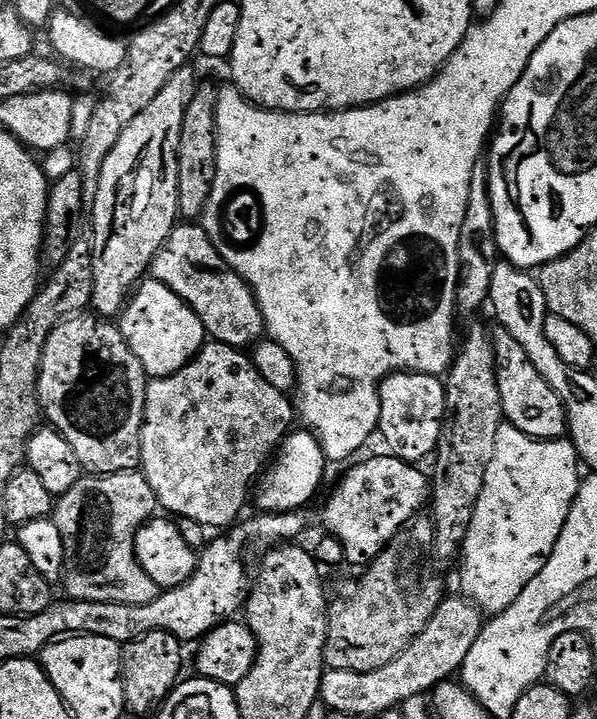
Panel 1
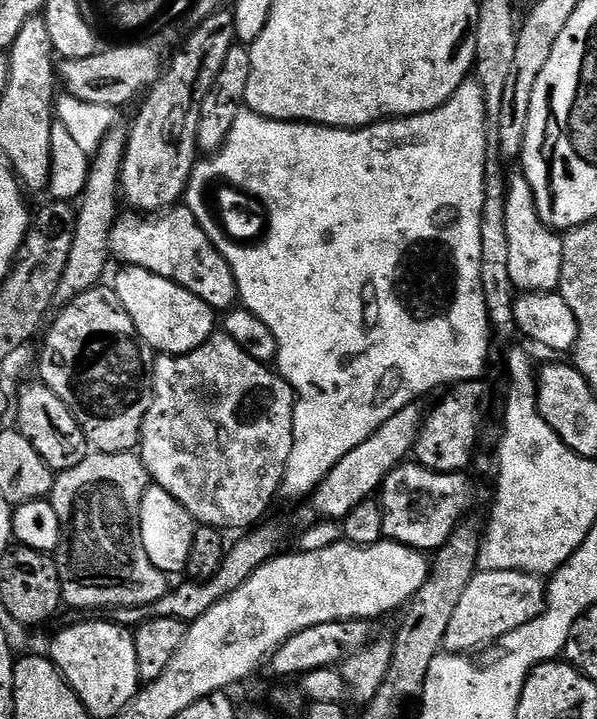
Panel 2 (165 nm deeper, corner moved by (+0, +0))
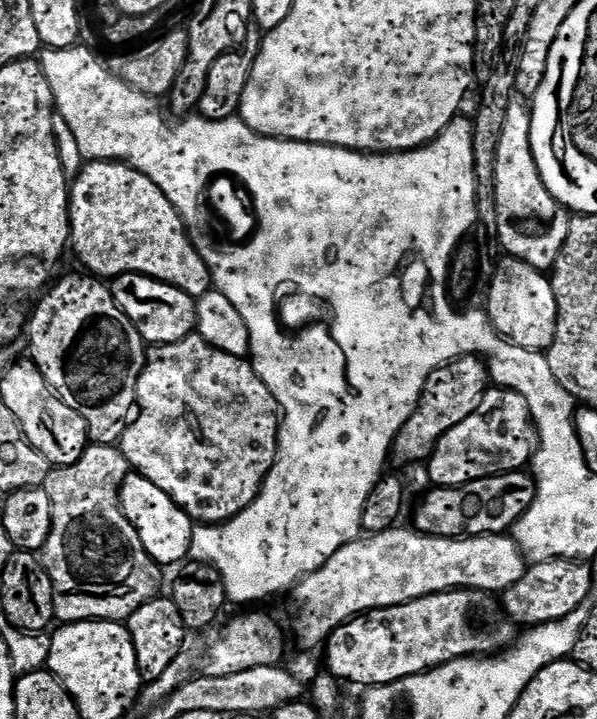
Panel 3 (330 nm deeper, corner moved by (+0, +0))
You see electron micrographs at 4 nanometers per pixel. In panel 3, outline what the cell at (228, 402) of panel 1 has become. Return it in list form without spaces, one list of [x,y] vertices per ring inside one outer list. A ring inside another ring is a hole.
[[[199,334],[190,335],[185,340],[179,340],[173,344],[157,344],[149,347],[146,352],[144,369],[138,378],[136,402],[138,411],[131,423],[125,427],[124,436],[118,447],[124,457],[128,459],[129,465],[139,475],[154,482],[154,486],[158,486],[158,490],[167,494],[185,514],[192,517],[193,521],[202,524],[223,524],[226,520],[233,520],[242,510],[246,510],[246,506],[250,506],[254,502],[254,498],[262,490],[264,479],[268,477],[270,470],[276,464],[276,450],[280,446],[282,413],[280,407],[276,405],[274,394],[270,394],[266,382],[262,382],[262,378],[258,378],[258,374],[245,357],[222,354],[222,350],[210,346]]]

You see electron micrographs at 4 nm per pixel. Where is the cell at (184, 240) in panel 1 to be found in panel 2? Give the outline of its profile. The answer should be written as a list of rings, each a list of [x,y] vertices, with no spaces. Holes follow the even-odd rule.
[[[176,206],[155,218],[148,218],[145,224],[120,224],[112,229],[110,252],[124,263],[124,266],[143,268],[167,280],[173,280],[199,300],[211,302],[220,292],[220,287],[232,280],[232,269],[220,251],[206,238],[202,226],[187,206]]]

